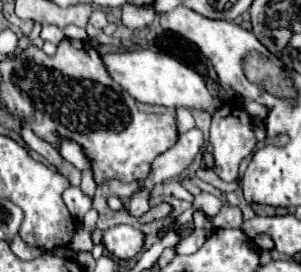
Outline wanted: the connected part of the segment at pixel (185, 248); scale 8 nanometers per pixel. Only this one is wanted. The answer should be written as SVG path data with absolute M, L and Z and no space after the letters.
M197 228L189 238L185 238L183 242L179 242L179 246L175 248L175 254L193 254L207 238L207 230L205 228Z

